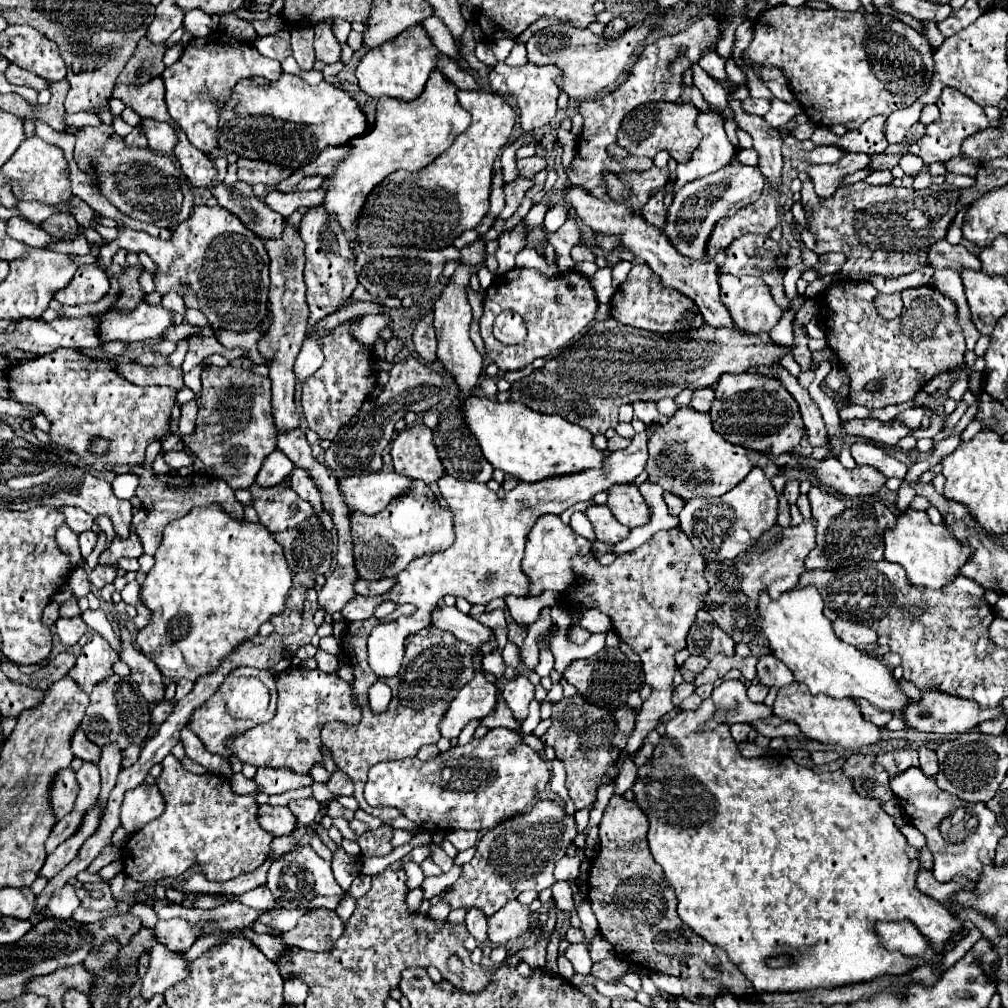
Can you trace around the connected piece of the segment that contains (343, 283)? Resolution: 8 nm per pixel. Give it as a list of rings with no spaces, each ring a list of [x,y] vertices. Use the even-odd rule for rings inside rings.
[[[323,206],[311,208],[303,220],[301,220],[301,238],[305,242],[305,284],[307,284],[307,306],[309,306],[309,318],[307,318],[307,336],[313,336],[313,328],[319,320],[323,320],[327,314],[337,312],[345,300],[351,296],[351,292],[357,286],[355,278],[355,254],[349,248],[347,236],[343,228],[337,224],[333,216],[325,212]]]

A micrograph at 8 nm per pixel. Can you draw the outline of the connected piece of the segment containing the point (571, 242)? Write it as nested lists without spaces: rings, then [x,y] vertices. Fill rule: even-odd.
[[[567,220],[555,234],[545,234],[545,236],[547,236],[549,244],[555,248],[559,272],[563,274],[567,270],[573,270],[573,260],[571,260],[569,252],[581,240],[581,232],[579,232],[575,220]]]

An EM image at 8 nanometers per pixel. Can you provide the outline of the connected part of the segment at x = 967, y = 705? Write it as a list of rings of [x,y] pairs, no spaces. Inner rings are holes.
[[[929,690],[923,692],[923,700],[921,702],[911,702],[903,714],[903,720],[907,722],[907,726],[919,730],[919,732],[937,732],[937,734],[955,734],[955,732],[969,732],[971,728],[975,728],[977,724],[981,724],[983,720],[991,720],[997,718],[1001,714],[1001,706],[993,708],[993,710],[981,710],[977,706],[977,702],[971,700],[959,700],[955,696],[943,694],[939,690]]]

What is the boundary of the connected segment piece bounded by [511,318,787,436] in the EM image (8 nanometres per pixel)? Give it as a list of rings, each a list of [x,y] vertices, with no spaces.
[[[613,318],[595,322],[585,336],[581,336],[573,346],[559,352],[557,358],[547,360],[541,370],[535,370],[529,378],[511,386],[511,400],[523,402],[527,408],[541,414],[559,414],[565,420],[587,428],[593,436],[605,434],[605,430],[617,426],[617,410],[621,404],[633,404],[637,400],[661,400],[675,398],[685,388],[707,388],[715,386],[721,374],[737,374],[749,370],[751,366],[771,366],[787,354],[787,346],[775,344],[769,334],[747,334],[735,328],[713,328],[703,324],[697,330],[679,332],[679,334],[651,334],[647,330],[637,330],[625,324],[619,324]]]

